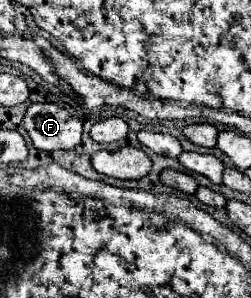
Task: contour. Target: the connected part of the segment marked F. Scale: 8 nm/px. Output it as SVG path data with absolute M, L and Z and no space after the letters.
M32 103L24 117L24 129L34 147L48 153L72 149L82 137L82 121L70 117L58 103Z

